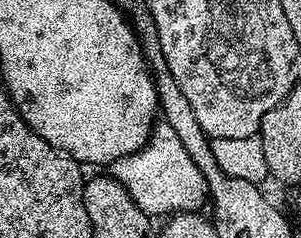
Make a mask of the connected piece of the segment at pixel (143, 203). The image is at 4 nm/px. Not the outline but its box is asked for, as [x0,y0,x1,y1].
[110,122,209,218]

